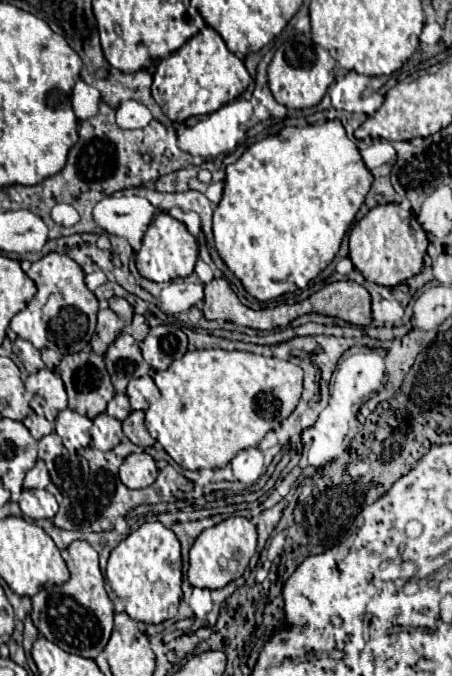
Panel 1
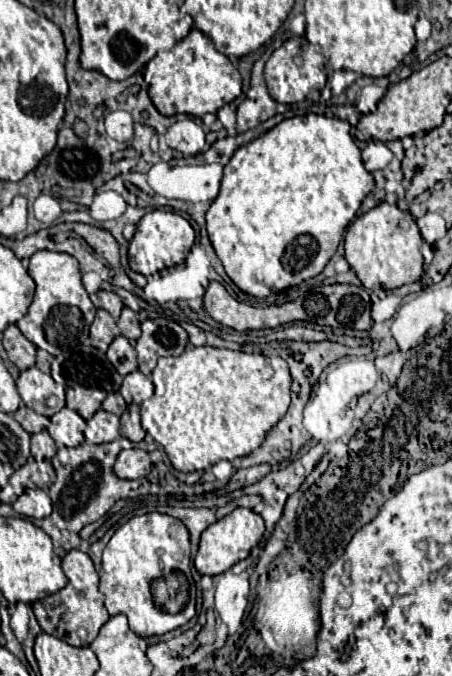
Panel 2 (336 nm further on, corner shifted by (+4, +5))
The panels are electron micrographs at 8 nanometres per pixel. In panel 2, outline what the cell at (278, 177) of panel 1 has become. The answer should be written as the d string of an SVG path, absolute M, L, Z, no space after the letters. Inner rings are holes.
M318 114L294 116L234 152L224 166L220 194L206 212L206 230L232 282L249 295L265 298L324 270L362 200L372 190L374 178L362 164L360 148L350 136L348 122Z

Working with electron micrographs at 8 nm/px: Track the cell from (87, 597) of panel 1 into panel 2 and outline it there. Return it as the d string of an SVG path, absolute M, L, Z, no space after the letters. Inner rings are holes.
M70 550L62 558L62 570L68 578L68 584L56 594L50 594L44 600L32 604L36 620L46 634L52 634L72 646L90 646L90 642L98 636L102 624L110 618L104 606L104 596L98 590L98 572L90 556L80 550Z

